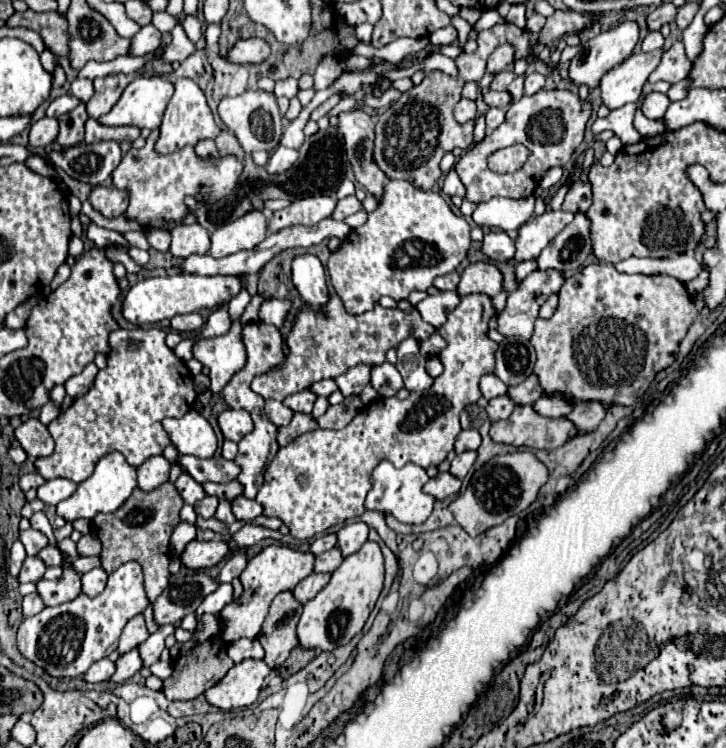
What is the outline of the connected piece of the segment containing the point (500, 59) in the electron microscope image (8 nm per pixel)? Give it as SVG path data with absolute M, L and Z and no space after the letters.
M504 43L504 45L498 45L496 51L490 55L488 59L488 65L486 65L486 71L496 75L500 71L504 71L508 65L514 63L514 57L516 57L516 49L512 49L512 43Z

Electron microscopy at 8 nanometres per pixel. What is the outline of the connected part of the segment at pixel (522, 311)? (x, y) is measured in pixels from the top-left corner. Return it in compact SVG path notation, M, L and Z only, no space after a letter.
M536 269L508 295L504 311L498 315L498 331L504 337L520 335L530 339L538 309L550 295L558 295L566 277L560 269Z

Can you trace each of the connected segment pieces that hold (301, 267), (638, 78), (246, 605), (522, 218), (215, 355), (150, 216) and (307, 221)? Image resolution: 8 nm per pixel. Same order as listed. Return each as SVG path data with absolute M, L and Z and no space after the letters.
M312 253L294 257L292 261L292 281L302 295L302 301L312 307L322 307L328 301L326 273L320 259Z
M658 49L652 53L636 53L610 69L600 81L604 105L608 109L618 109L626 103L638 101L642 95L642 87L648 81L648 75L660 63L660 57L662 51Z
M268 545L264 547L260 553L256 553L250 561L248 567L244 569L244 573L240 575L240 581L244 585L244 593L242 597L236 601L226 605L220 611L220 617L226 619L224 629L218 633L222 637L224 643L232 643L236 639L256 639L256 635L260 633L260 627L268 615L268 607L272 603L272 599L280 593L280 591L292 591L304 577L308 577L314 571L314 555L310 551L296 551L284 545Z
M494 197L492 201L484 201L472 213L472 219L480 227L498 227L502 231L516 231L524 223L528 223L534 215L534 197L510 199L510 197Z
M234 321L226 335L202 339L194 345L194 357L210 369L212 393L220 393L226 383L246 365L246 349L240 329L240 321Z
M150 131L142 149L130 149L122 157L120 165L112 171L112 187L128 193L126 215L130 219L136 219L144 229L174 229L186 215L184 197L194 195L198 189L202 189L204 195L214 201L226 197L242 173L242 163L236 157L218 157L216 161L204 161L194 155L192 147L184 147L172 155L156 155L156 137L158 131Z
M316 195L316 197L304 197L300 201L294 201L286 209L274 211L272 219L268 221L270 231L280 231L290 225L316 225L324 217L330 217L336 209L336 199L330 195Z

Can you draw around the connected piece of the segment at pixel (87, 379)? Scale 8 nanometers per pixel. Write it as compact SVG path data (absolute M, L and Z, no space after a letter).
M90 363L80 375L74 375L66 381L66 393L72 399L82 397L84 393L88 393L88 389L92 389L92 385L96 381L96 373L98 373L98 367L94 363Z

